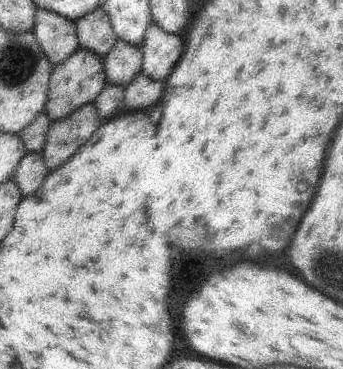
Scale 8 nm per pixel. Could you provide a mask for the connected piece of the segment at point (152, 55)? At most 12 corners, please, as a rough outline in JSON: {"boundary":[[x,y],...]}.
{"boundary":[[150,22],[141,71],[154,81],[170,77],[184,53],[178,33]]}

